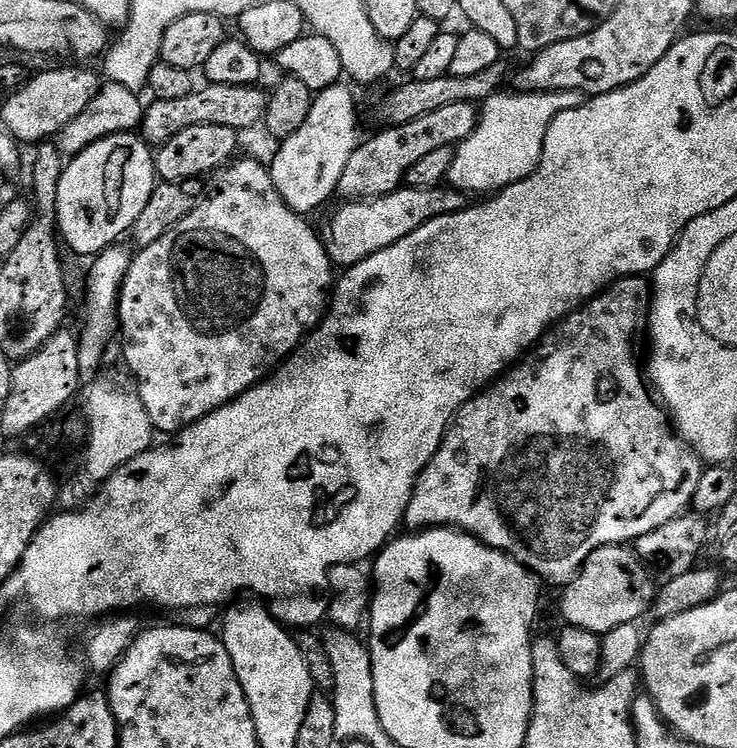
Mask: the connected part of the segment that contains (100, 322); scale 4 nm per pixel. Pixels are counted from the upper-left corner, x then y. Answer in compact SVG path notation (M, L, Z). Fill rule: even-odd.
M117 242L105 252L99 253L91 261L92 269L88 272L88 289L84 292L84 325L78 328L78 366L85 381L97 379L100 367L104 364L104 355L108 352L112 340L117 339L120 330L120 288L132 265L134 255L131 247L123 248Z

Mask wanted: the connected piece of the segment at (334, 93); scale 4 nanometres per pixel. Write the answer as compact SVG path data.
M339 82L315 93L306 122L297 132L290 134L290 138L282 141L270 163L276 192L295 212L309 214L322 207L332 195L335 197L342 170L346 170L346 162L350 162L350 154L354 154L358 143L356 100L347 86L347 83Z

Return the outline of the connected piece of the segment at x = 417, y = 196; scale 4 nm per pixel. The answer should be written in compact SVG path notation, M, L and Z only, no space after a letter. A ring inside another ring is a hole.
M401 186L385 196L356 198L344 205L332 216L328 224L328 233L323 233L324 247L333 265L347 270L352 265L362 262L375 252L394 246L406 234L414 234L418 226L426 226L434 218L452 216L455 212L469 207L470 200L459 188L439 186L434 188L411 188Z

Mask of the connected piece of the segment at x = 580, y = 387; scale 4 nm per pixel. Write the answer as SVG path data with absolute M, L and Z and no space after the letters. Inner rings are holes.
M623 276L621 280L615 280L593 300L589 300L575 312L569 312L559 324L553 324L539 344L515 367L505 372L483 392L467 400L448 425L448 433L445 434L440 449L436 451L434 458L430 458L430 462L417 478L412 497L404 511L403 523L409 524L409 529L412 530L455 528L467 532L482 541L487 548L497 548L499 552L513 556L523 568L527 568L545 585L564 586L580 571L580 567L594 550L607 544L627 545L629 542L635 542L639 536L650 534L650 530L666 526L666 522L670 522L674 517L685 515L686 509L691 505L694 490L698 488L702 461L676 435L667 411L654 399L641 365L640 368L636 365L636 335L639 332L641 335L649 304L650 284L644 276Z

